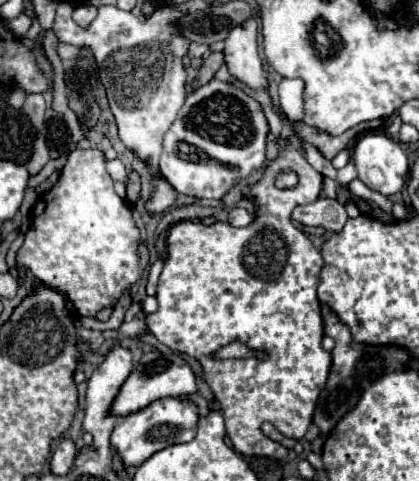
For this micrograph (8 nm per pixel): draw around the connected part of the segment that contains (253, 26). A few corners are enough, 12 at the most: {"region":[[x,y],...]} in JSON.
{"region":[[254,18],[230,32],[224,62],[234,78],[268,92]]}

